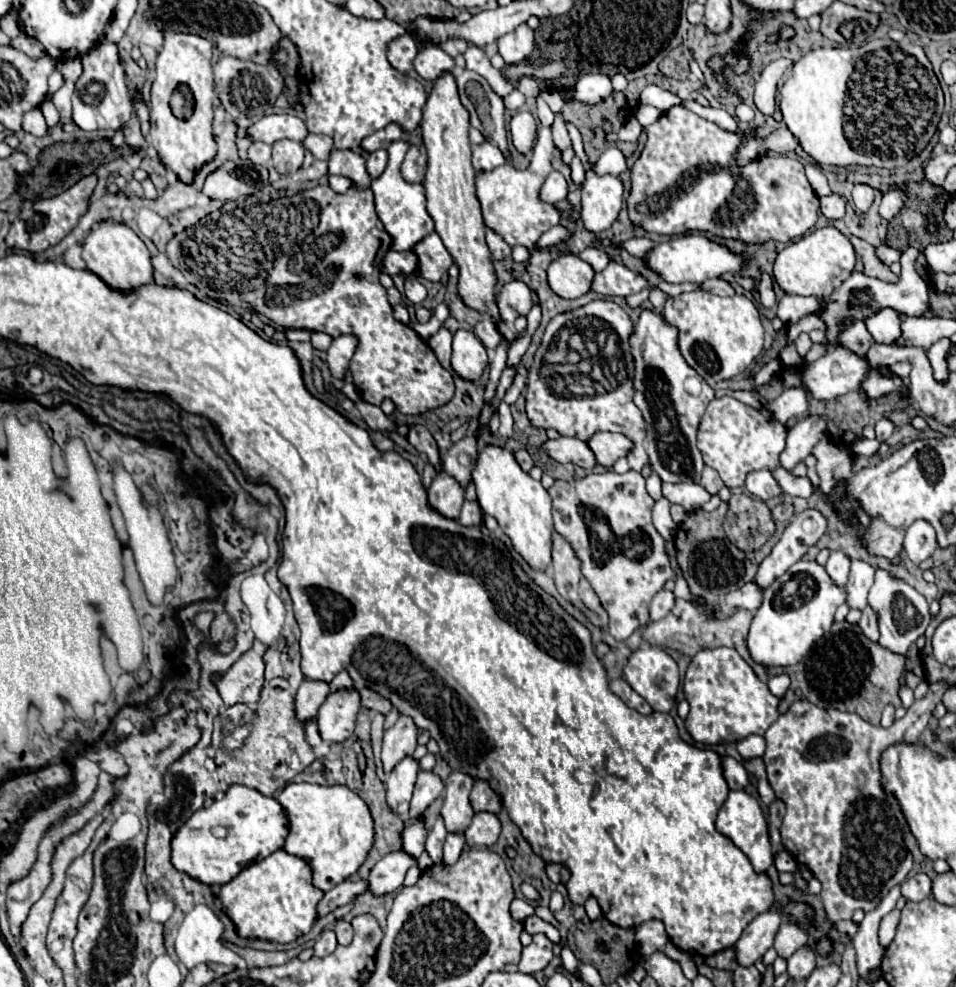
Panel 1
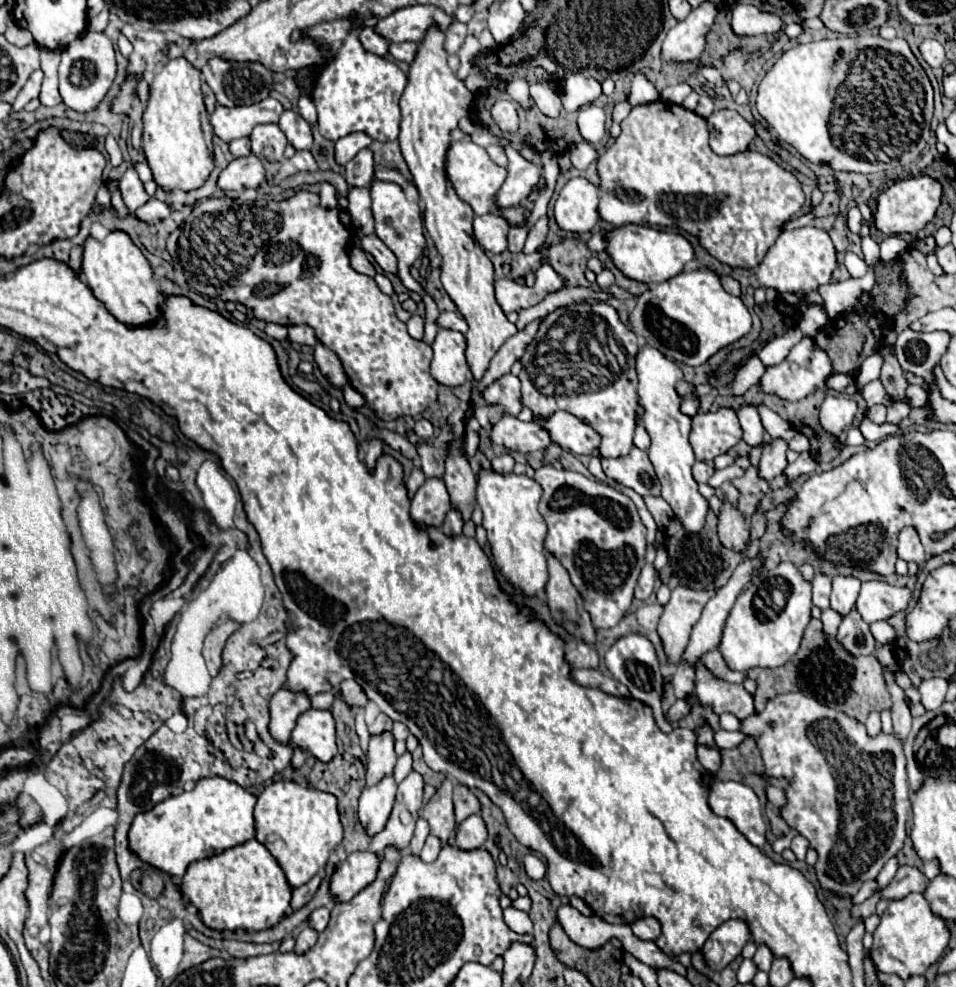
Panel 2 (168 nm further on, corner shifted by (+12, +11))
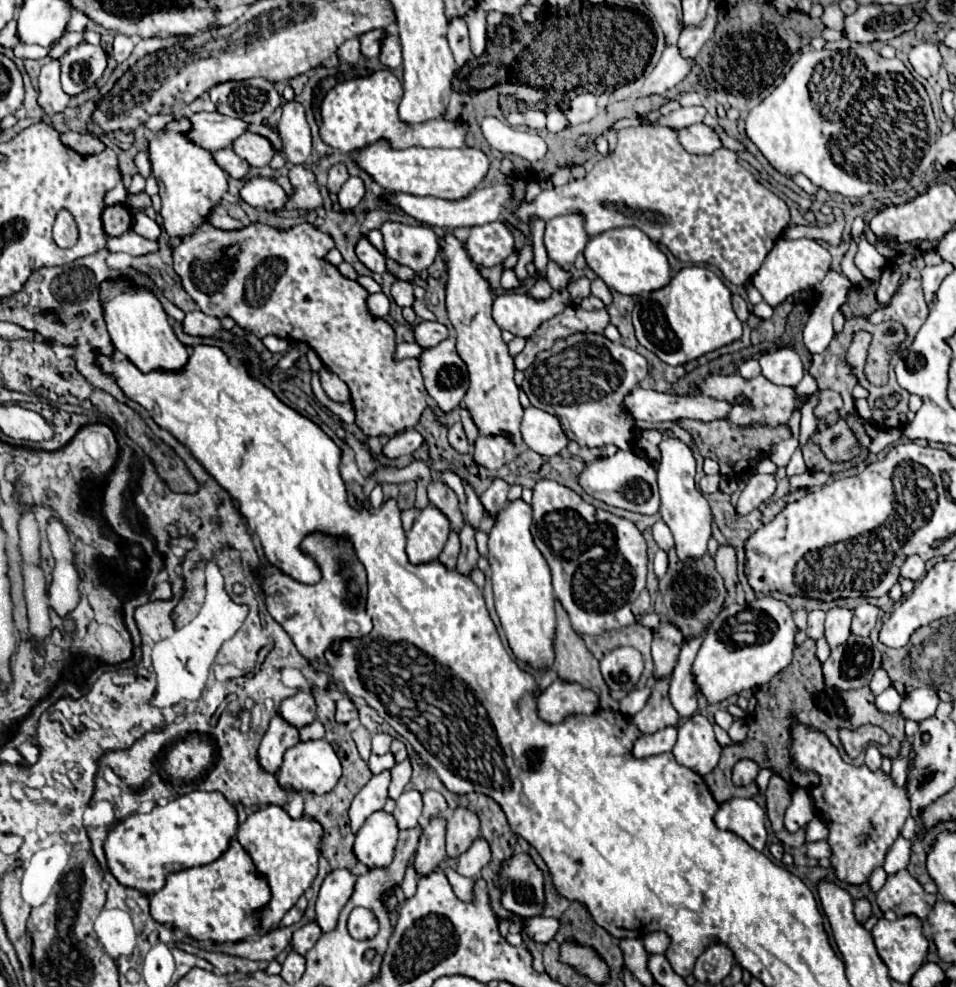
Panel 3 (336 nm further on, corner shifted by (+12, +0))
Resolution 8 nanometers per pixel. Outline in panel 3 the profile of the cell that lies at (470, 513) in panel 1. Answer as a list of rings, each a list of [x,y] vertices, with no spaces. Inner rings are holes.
[[[450,531],[448,535],[448,541],[440,553],[440,561],[446,565],[446,567],[454,567],[456,565],[456,559],[458,559],[458,553],[460,553],[460,541],[458,541],[458,535],[456,531]]]

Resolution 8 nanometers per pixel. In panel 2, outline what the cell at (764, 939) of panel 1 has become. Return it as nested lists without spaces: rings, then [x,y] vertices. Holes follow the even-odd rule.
[[[728,920],[722,926],[718,926],[708,940],[718,940],[724,948],[724,958],[718,966],[714,966],[714,970],[722,970],[726,968],[744,948],[744,944],[750,940],[750,932],[748,926],[742,920]]]

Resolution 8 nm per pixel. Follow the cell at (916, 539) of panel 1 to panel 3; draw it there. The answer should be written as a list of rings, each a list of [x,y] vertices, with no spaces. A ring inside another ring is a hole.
[[[910,555],[910,557],[904,561],[902,569],[900,569],[900,575],[906,577],[906,579],[912,579],[912,581],[922,579],[924,573],[926,573],[926,569],[924,569],[924,561],[922,561],[918,555]]]

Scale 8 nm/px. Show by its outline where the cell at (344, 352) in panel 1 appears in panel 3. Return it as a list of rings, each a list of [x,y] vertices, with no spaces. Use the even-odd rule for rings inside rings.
[[[322,367],[322,369],[318,371],[318,377],[320,377],[320,383],[322,383],[322,389],[326,391],[326,395],[328,395],[332,401],[350,403],[348,385],[346,385],[338,375],[332,375],[332,371],[328,371],[326,367]]]

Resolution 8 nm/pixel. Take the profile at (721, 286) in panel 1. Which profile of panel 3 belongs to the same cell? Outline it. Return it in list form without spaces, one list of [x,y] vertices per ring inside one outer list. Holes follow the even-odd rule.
[[[732,295],[732,307],[734,307],[738,319],[746,321],[746,317],[748,317],[748,305],[746,305],[746,301],[740,295]]]

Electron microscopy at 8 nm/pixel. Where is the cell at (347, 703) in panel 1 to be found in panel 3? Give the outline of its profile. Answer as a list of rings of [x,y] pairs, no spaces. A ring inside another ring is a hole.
[[[316,739],[316,741],[300,741],[292,749],[286,751],[284,763],[278,771],[278,783],[286,789],[296,789],[296,791],[312,791],[312,793],[328,793],[340,779],[342,765],[332,749],[332,745],[326,739]]]

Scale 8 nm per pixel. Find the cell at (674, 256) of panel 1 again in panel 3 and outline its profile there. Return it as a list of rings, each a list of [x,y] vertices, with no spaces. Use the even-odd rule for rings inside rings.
[[[620,227],[590,237],[584,249],[588,267],[614,291],[624,295],[640,295],[646,291],[658,291],[672,281],[672,269],[668,257],[636,227]]]

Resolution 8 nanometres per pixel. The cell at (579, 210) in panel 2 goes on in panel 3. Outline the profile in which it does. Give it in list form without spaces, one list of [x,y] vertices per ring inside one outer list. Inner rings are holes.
[[[576,213],[554,217],[546,223],[544,245],[548,257],[558,265],[574,263],[576,255],[584,251],[588,243],[588,233],[584,231],[584,217]]]

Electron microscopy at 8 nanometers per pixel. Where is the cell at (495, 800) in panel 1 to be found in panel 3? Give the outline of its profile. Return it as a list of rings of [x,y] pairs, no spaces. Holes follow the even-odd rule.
[[[456,807],[446,827],[446,853],[448,857],[458,857],[464,853],[472,841],[480,837],[480,821],[466,807]]]

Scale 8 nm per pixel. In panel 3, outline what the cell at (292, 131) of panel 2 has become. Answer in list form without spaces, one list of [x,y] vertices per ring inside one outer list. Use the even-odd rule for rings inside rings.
[[[296,101],[282,105],[282,119],[278,123],[278,135],[282,139],[282,151],[292,165],[310,161],[312,137],[304,117],[304,107]]]

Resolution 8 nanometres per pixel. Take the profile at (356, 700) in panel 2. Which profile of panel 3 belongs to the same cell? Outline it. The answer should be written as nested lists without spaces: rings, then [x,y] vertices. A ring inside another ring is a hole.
[[[338,697],[336,701],[336,721],[338,723],[348,723],[350,719],[358,719],[358,709],[348,697]]]

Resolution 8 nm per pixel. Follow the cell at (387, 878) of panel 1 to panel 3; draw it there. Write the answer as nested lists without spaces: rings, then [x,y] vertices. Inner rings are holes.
[[[336,869],[326,875],[316,899],[316,923],[322,931],[332,931],[336,927],[342,907],[352,897],[356,879],[358,877],[348,869]]]

